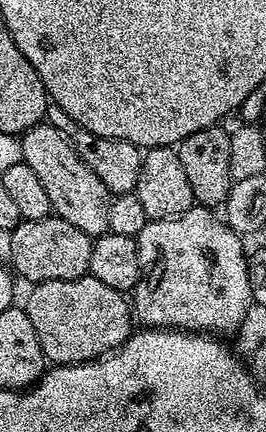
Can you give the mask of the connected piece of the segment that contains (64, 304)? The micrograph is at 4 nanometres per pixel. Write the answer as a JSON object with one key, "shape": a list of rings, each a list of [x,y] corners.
{"shape":[[[86,275],[75,279],[39,281],[30,289],[33,290],[23,302],[23,308],[31,319],[31,327],[35,327],[35,335],[39,339],[39,347],[46,362],[54,366],[78,365],[84,361],[93,361],[96,357],[103,357],[106,353],[118,349],[134,332],[135,321],[131,316],[131,305],[126,294],[115,291],[115,287],[107,287],[107,283],[99,283],[99,279]]]}

